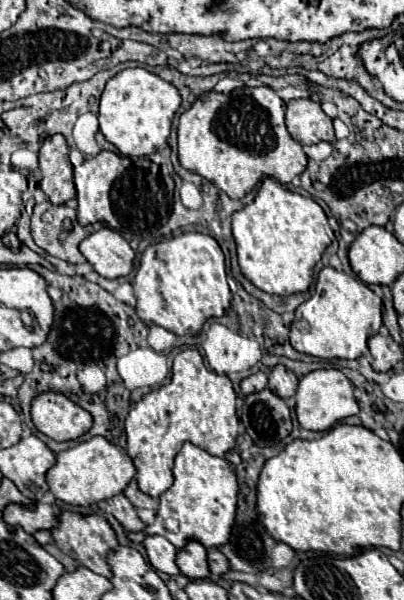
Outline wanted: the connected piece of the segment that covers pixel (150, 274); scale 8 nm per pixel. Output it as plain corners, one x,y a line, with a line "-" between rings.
181,233
147,247
133,279
137,317
147,325
159,325
175,335
197,335
209,317
221,317
231,303
225,257
211,235

